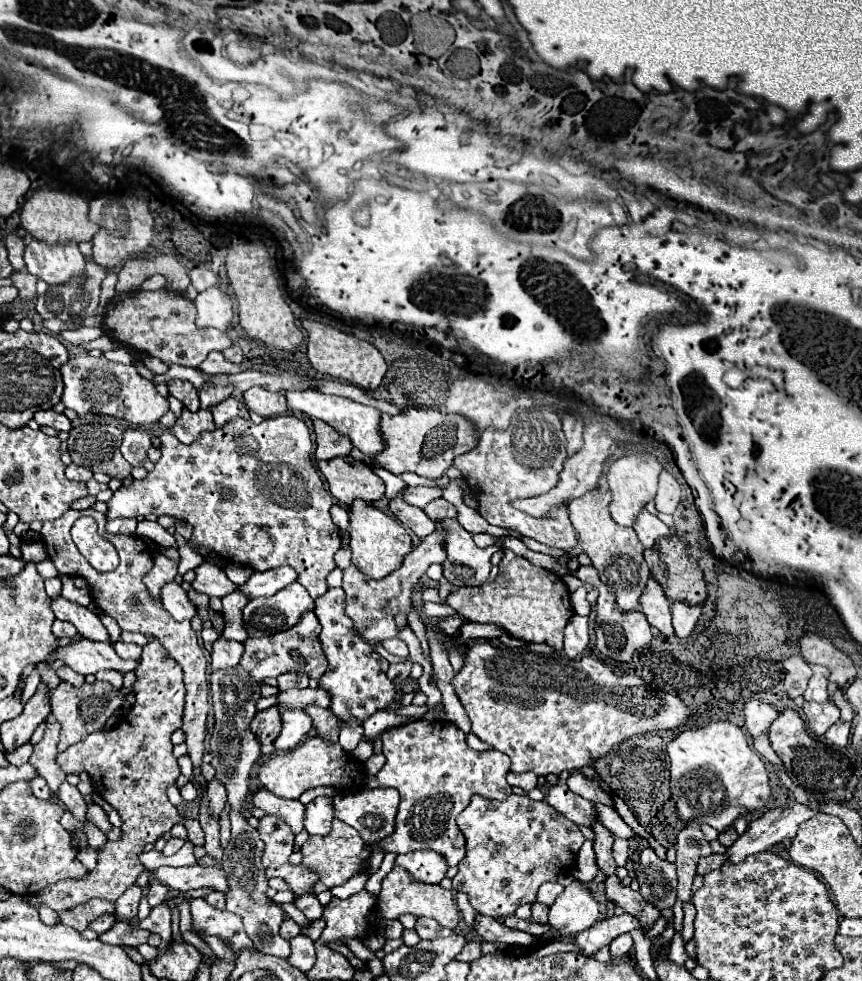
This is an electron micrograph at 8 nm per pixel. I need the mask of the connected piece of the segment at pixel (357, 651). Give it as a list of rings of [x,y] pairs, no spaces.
[[[340,587],[328,589],[322,597],[318,597],[314,613],[322,625],[320,641],[328,657],[328,671],[322,675],[320,687],[332,693],[330,709],[340,721],[356,719],[364,723],[372,713],[388,707],[394,703],[394,699],[398,699],[398,687],[392,685],[392,681],[386,677],[390,663],[354,635],[352,621],[344,613],[344,591]]]

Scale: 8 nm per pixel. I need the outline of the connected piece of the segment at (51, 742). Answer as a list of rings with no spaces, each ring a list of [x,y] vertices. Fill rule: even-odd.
[[[50,721],[46,725],[44,737],[40,743],[34,745],[34,751],[30,755],[30,765],[38,771],[40,777],[44,777],[48,781],[48,787],[56,793],[58,785],[66,779],[66,773],[56,765],[56,757],[58,757],[58,733],[60,733],[60,725],[56,725],[54,721]]]

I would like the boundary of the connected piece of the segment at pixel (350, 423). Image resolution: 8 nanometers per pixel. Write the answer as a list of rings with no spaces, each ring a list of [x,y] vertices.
[[[288,391],[284,395],[288,397],[288,407],[292,411],[304,413],[308,417],[322,419],[324,423],[332,425],[338,433],[348,435],[350,441],[352,441],[352,445],[358,447],[364,455],[372,457],[372,455],[380,453],[380,449],[384,449],[384,437],[380,437],[380,417],[382,417],[382,413],[378,409],[354,403],[354,401],[346,399],[346,397],[324,395],[320,391]]]

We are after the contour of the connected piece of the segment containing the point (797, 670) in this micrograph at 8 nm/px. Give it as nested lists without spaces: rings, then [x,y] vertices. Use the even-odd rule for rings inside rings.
[[[792,655],[792,657],[784,659],[782,665],[786,669],[786,679],[784,679],[786,693],[794,699],[794,697],[798,697],[798,695],[804,693],[804,689],[808,685],[808,679],[812,677],[812,669],[802,659],[802,655]]]

